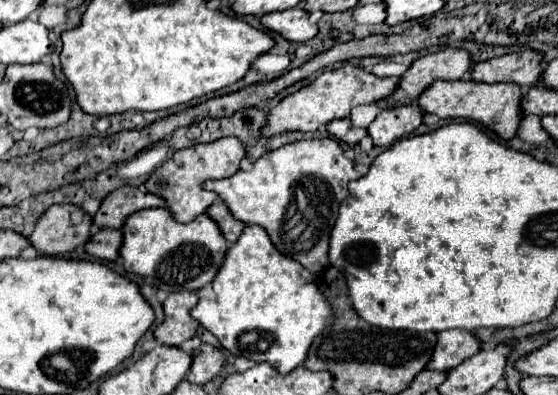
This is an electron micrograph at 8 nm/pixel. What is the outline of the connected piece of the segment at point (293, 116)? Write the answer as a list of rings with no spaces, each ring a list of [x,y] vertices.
[[[344,63],[338,69],[322,73],[318,79],[314,79],[308,87],[302,87],[300,91],[284,97],[270,113],[268,123],[262,129],[262,135],[272,137],[282,131],[318,131],[322,125],[328,125],[332,119],[344,119],[350,117],[350,111],[358,105],[376,103],[386,97],[390,97],[398,85],[400,77],[378,77],[362,67],[354,67],[350,63]]]

